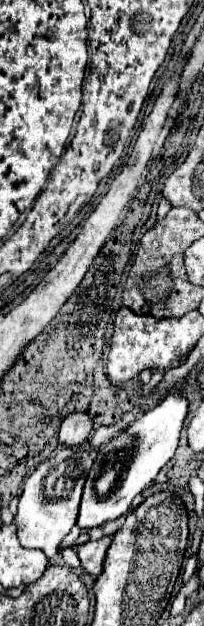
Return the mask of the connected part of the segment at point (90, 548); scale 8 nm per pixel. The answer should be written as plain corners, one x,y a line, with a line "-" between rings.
101,537
101,539
91,539
83,545
77,547
77,553
79,553
79,559
81,559
81,567
93,575
93,577
99,577
101,571
103,571
103,559
105,559
105,553
111,545
111,537

